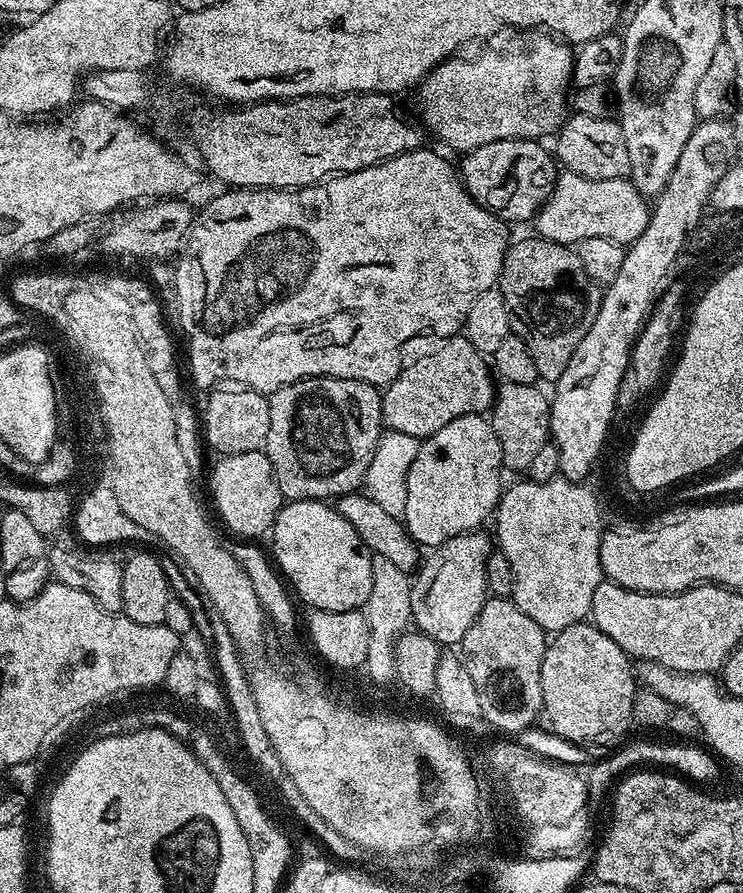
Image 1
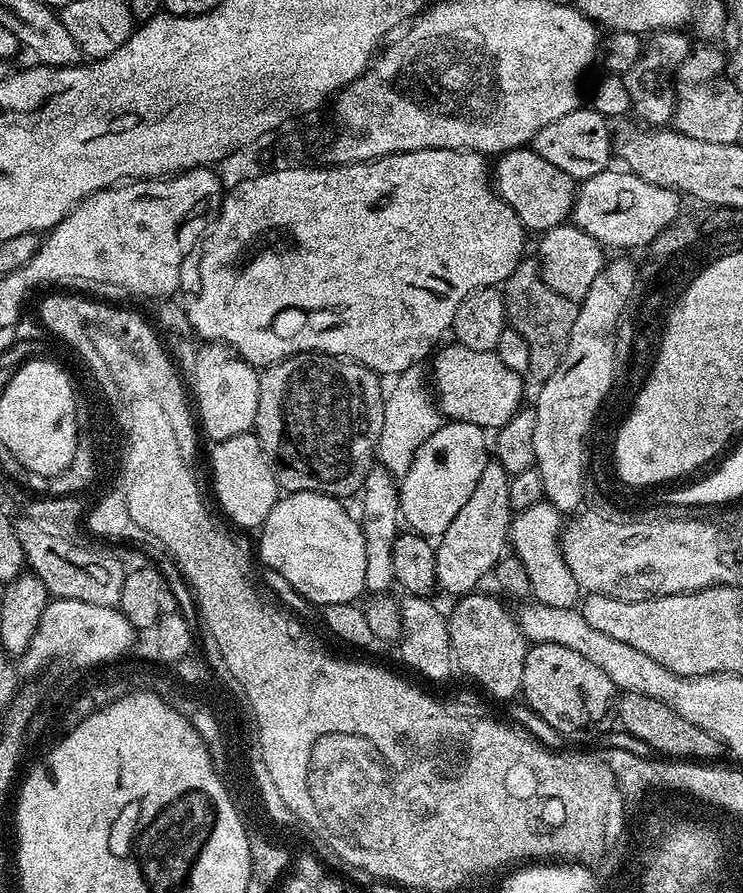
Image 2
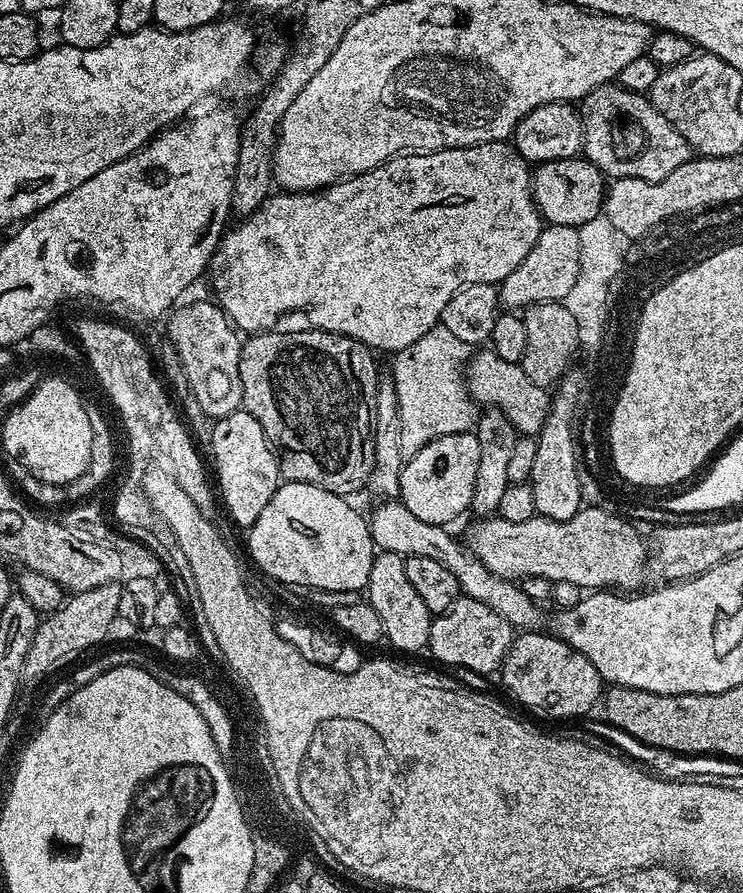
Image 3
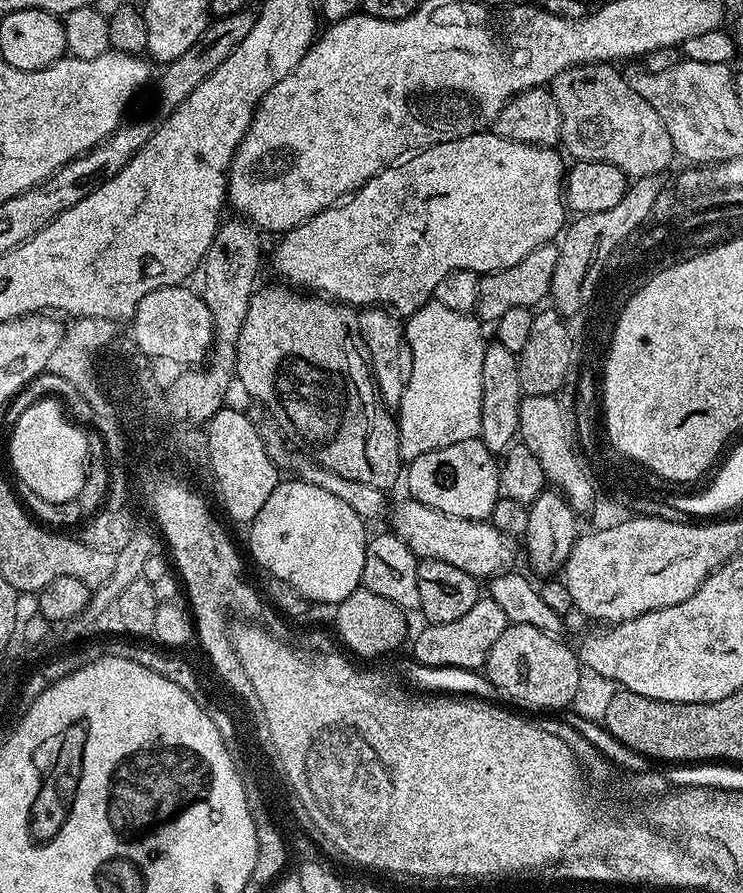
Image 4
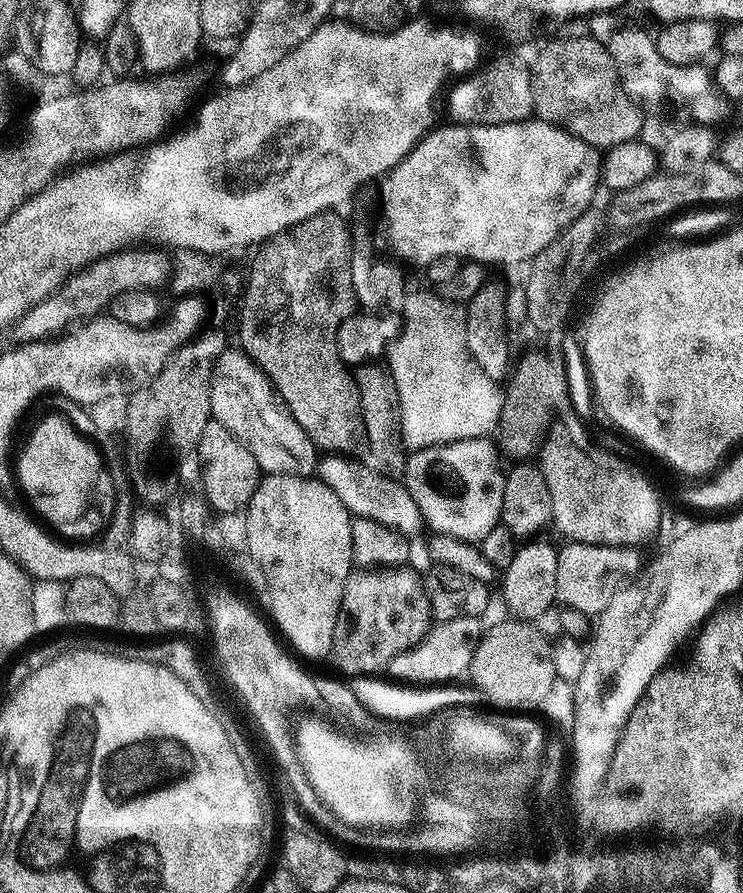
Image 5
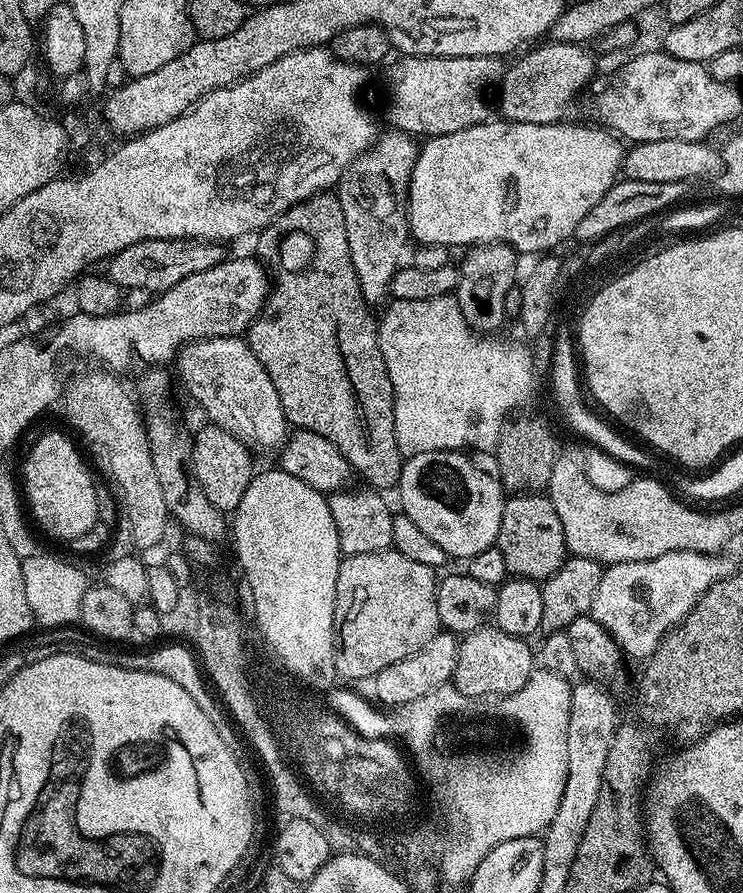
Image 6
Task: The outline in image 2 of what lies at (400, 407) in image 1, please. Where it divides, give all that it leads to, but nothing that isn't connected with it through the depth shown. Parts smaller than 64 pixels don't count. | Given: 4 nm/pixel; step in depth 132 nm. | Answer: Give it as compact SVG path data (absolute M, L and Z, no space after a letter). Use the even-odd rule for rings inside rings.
M449 342L434 356L431 357L430 384L441 413L449 421L470 422L485 430L498 430L510 422L515 412L520 411L525 377L505 366L495 352L470 350L470 346Z

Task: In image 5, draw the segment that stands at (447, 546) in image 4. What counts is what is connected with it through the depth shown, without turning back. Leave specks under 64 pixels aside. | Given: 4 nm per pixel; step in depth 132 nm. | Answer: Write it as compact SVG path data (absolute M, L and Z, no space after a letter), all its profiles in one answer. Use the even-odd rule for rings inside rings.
M324 454L319 457L319 480L346 506L353 517L370 518L374 522L382 522L382 526L390 526L405 538L413 538L425 527L424 515L418 510L414 498L399 479L383 476L380 472L368 469L359 460L354 460L339 454Z

